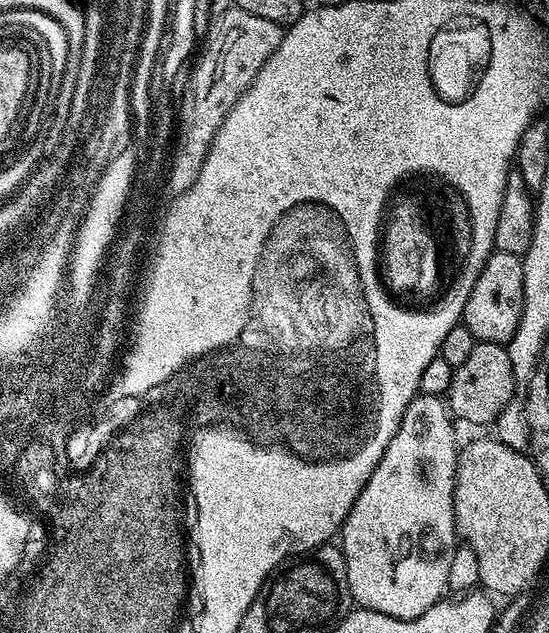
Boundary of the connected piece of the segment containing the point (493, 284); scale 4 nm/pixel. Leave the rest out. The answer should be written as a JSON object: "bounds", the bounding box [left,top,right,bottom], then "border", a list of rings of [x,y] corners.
{"bounds":[462,251,524,346],"border":[[[493,251],[488,256],[488,262],[482,267],[470,291],[470,299],[466,299],[466,311],[462,318],[462,324],[469,329],[476,341],[489,341],[507,346],[514,331],[518,331],[524,302],[523,274],[524,263],[518,255]]]}

